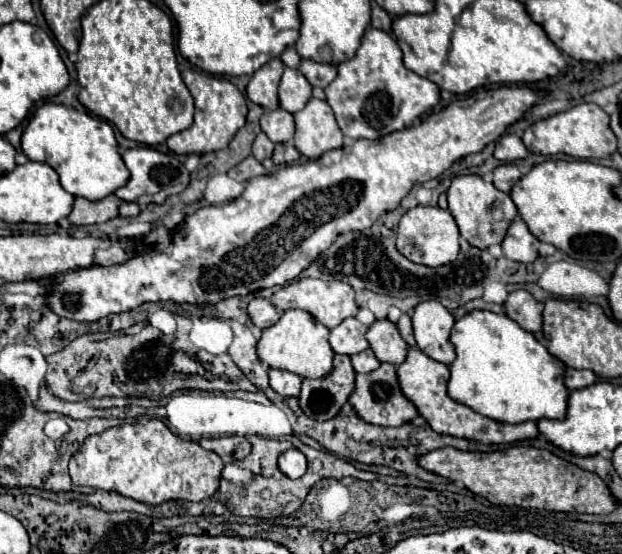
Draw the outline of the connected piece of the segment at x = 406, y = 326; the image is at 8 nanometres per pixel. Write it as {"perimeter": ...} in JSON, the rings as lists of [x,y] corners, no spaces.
{"perimeter":[[[403,313],[403,315],[399,317],[397,329],[399,329],[401,337],[407,341],[409,347],[415,347],[415,345],[417,345],[417,343],[415,343],[415,337],[413,337],[413,323],[411,323],[411,317],[409,317],[407,313]]]}

